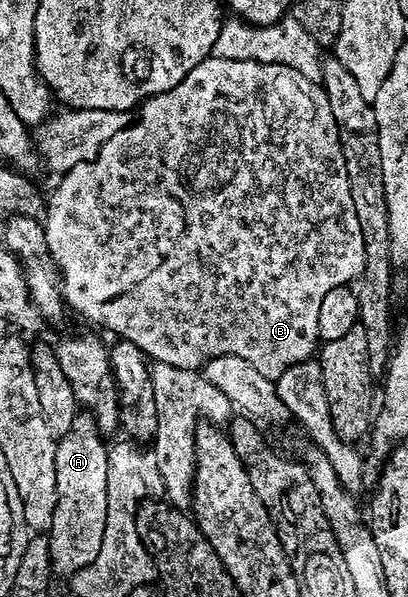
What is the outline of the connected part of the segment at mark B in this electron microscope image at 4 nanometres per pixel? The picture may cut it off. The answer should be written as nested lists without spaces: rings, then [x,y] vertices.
[[[209,57],[203,59],[174,89],[170,89],[161,95],[154,95],[139,104],[138,112],[140,116],[135,116],[134,121],[129,122],[126,129],[114,133],[106,145],[96,154],[96,158],[83,163],[74,165],[74,169],[63,172],[59,176],[60,184],[49,194],[46,199],[46,210],[42,215],[42,224],[44,226],[46,245],[49,246],[50,258],[59,272],[60,290],[63,294],[65,304],[72,307],[84,319],[89,319],[92,323],[97,323],[100,327],[105,327],[108,331],[113,331],[113,336],[130,341],[142,349],[149,360],[166,362],[167,365],[178,366],[183,370],[192,368],[203,368],[205,363],[210,362],[214,357],[223,355],[233,355],[242,357],[242,361],[250,361],[258,373],[262,373],[267,379],[275,380],[290,365],[303,363],[304,360],[313,358],[314,352],[318,347],[320,334],[318,333],[318,308],[322,305],[322,297],[330,293],[330,289],[351,284],[359,280],[360,275],[364,272],[364,250],[362,249],[362,233],[358,229],[358,217],[354,214],[354,200],[350,198],[350,181],[346,177],[346,165],[342,157],[342,145],[338,137],[338,125],[334,121],[334,113],[330,113],[330,101],[326,97],[323,87],[319,82],[312,82],[298,73],[297,69],[292,69],[287,65],[280,64],[262,64],[252,60],[222,60]]]

